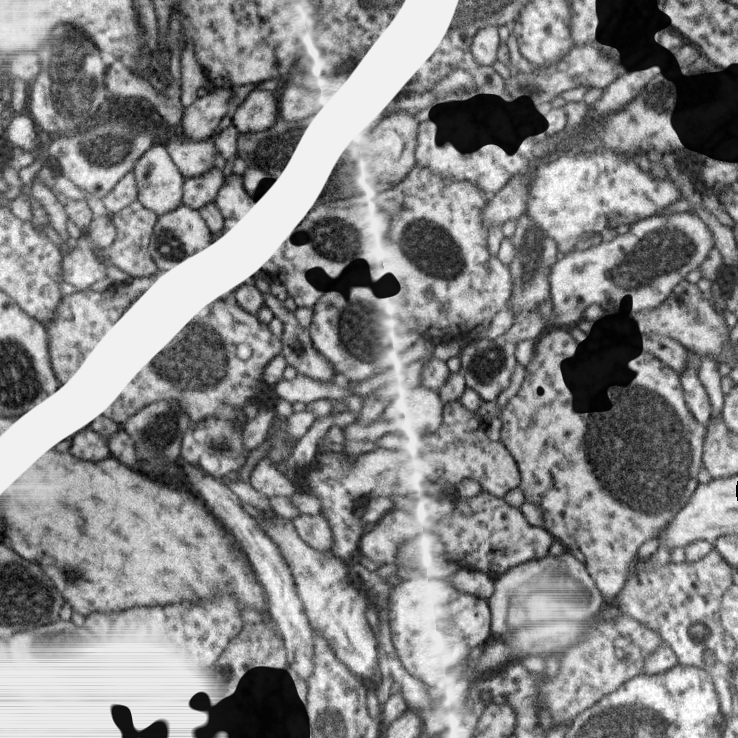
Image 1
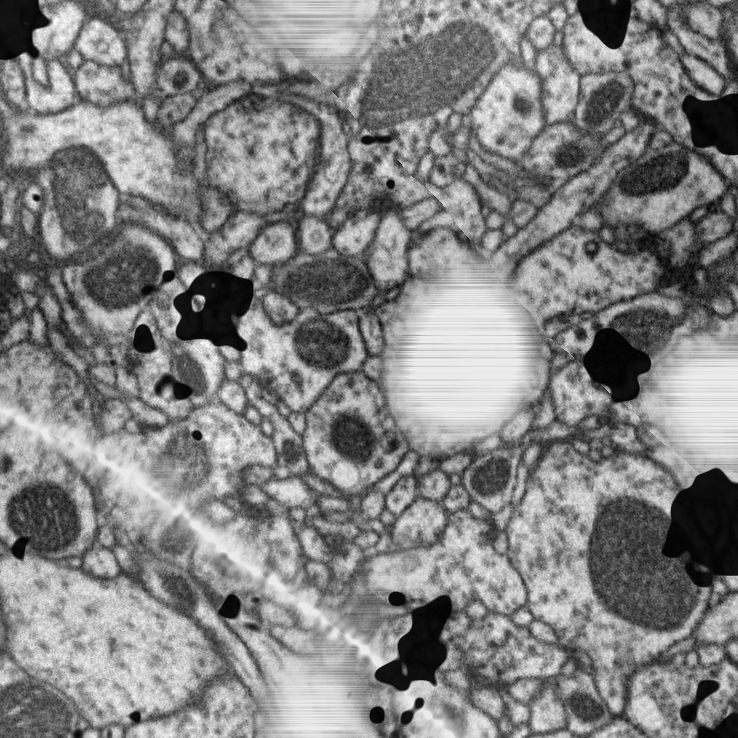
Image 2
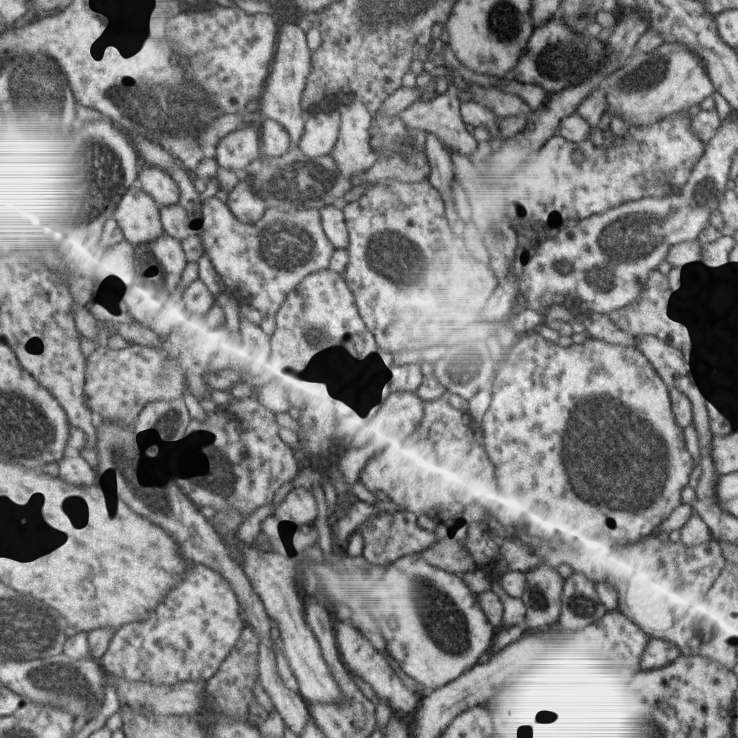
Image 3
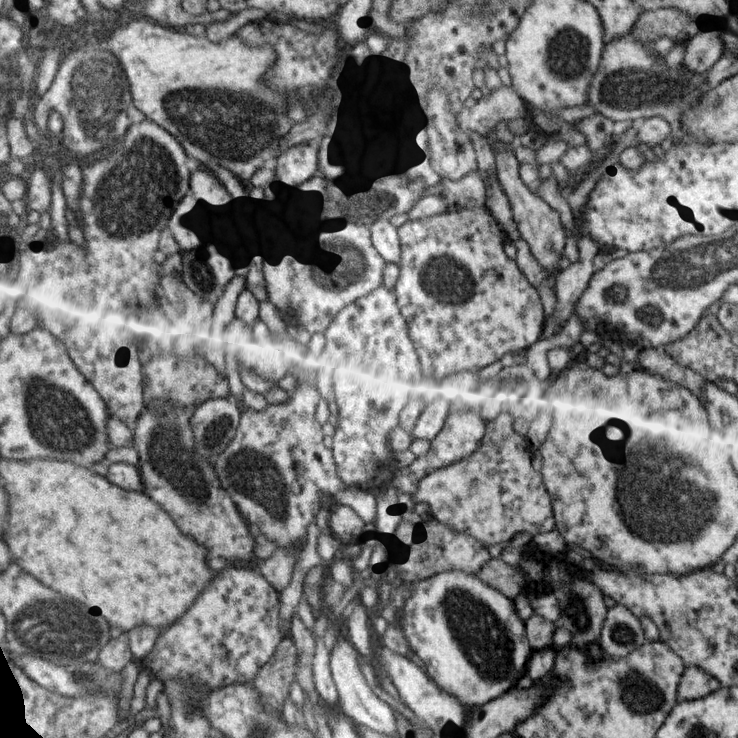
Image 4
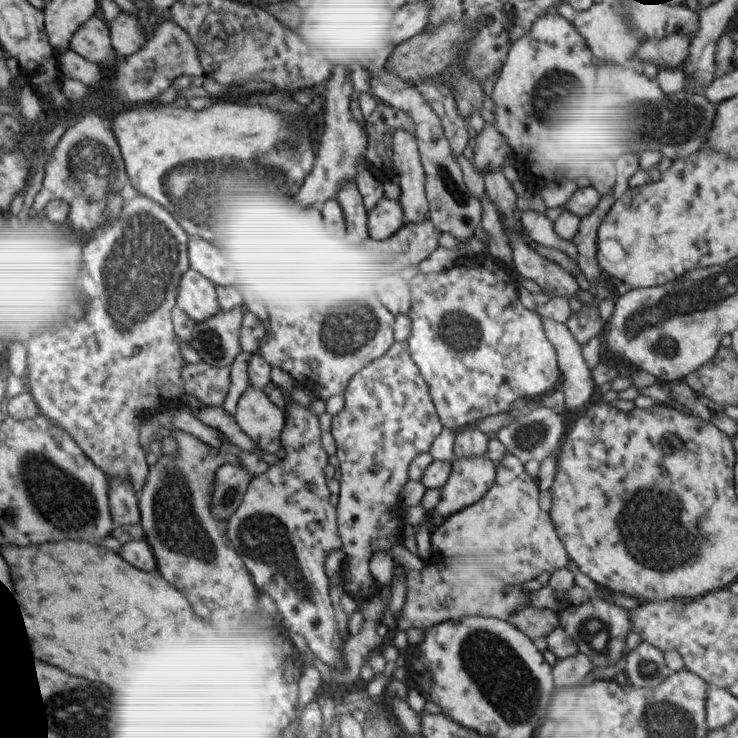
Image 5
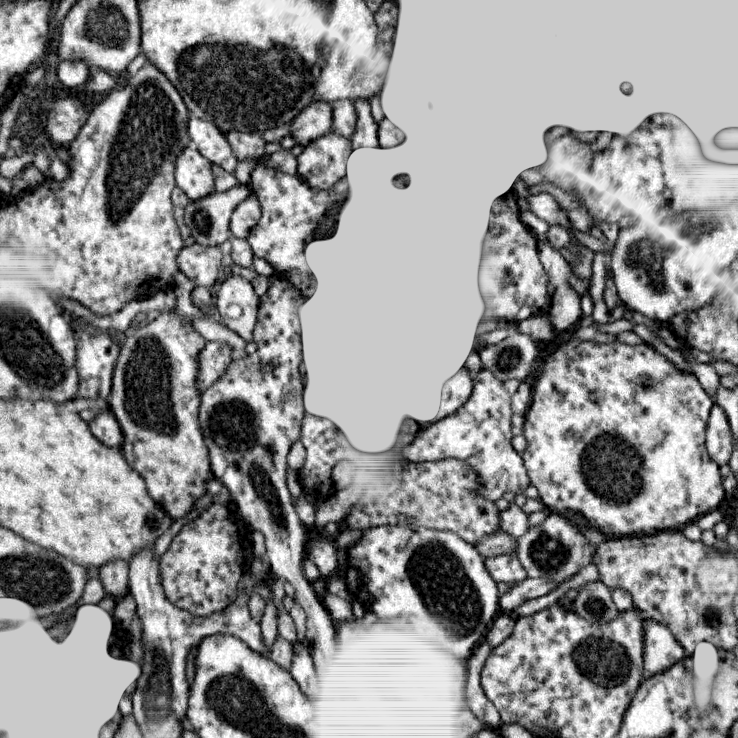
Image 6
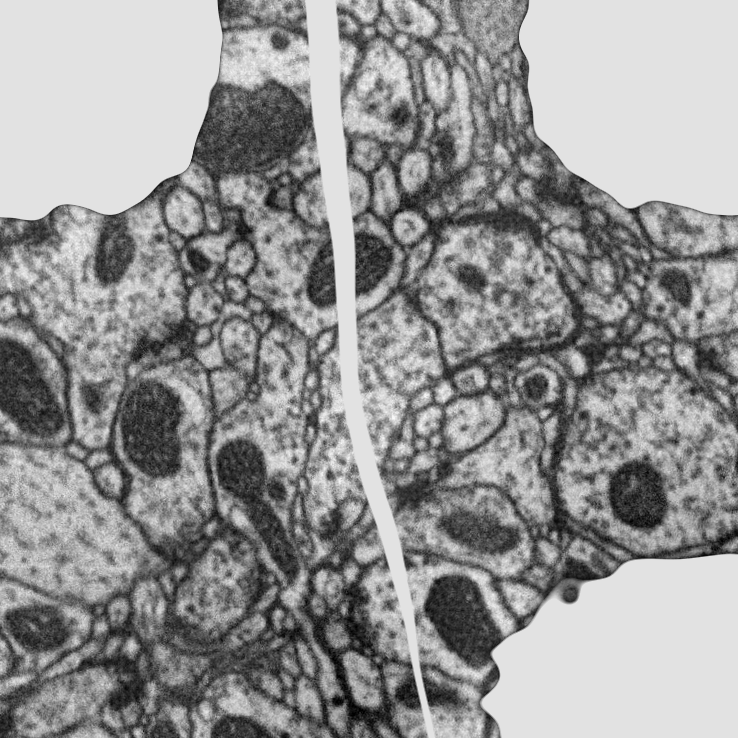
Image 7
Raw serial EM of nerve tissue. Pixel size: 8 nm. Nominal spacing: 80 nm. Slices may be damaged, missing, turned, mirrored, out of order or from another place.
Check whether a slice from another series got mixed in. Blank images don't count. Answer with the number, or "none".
none

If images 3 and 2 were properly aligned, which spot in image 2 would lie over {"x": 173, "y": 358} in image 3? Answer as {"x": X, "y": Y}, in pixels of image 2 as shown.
{"x": 190, "y": 445}

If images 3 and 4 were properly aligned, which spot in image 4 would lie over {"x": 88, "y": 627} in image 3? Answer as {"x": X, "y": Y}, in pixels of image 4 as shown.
{"x": 129, "y": 633}

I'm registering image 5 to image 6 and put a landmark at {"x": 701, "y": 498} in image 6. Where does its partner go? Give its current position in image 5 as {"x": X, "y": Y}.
{"x": 737, "y": 551}

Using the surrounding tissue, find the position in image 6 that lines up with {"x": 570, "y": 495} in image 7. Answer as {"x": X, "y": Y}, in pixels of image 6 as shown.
{"x": 540, "y": 466}

